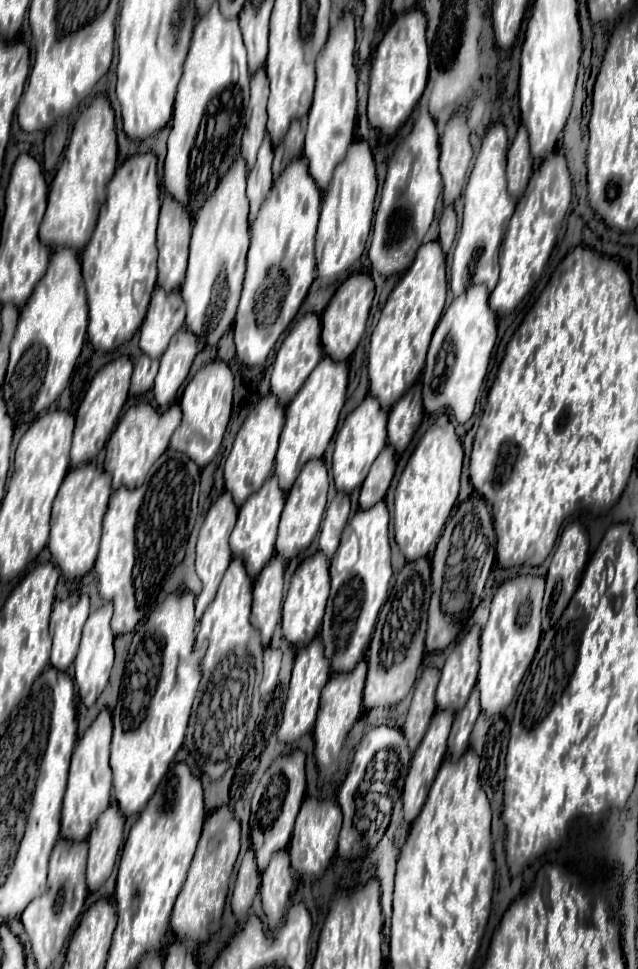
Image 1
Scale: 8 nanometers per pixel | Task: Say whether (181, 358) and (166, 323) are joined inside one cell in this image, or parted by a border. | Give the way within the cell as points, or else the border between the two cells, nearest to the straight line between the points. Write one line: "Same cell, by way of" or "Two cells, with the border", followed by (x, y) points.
Two cells, with the border (159, 359), (162, 357), (162, 354), (167, 350), (168, 344), (171, 342), (172, 336), (174, 336), (174, 334), (183, 325), (185, 325)

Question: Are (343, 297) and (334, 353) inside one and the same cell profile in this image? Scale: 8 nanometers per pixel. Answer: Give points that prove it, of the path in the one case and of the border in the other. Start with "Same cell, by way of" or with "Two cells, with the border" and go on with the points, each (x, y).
Same cell, by way of (341, 348)

